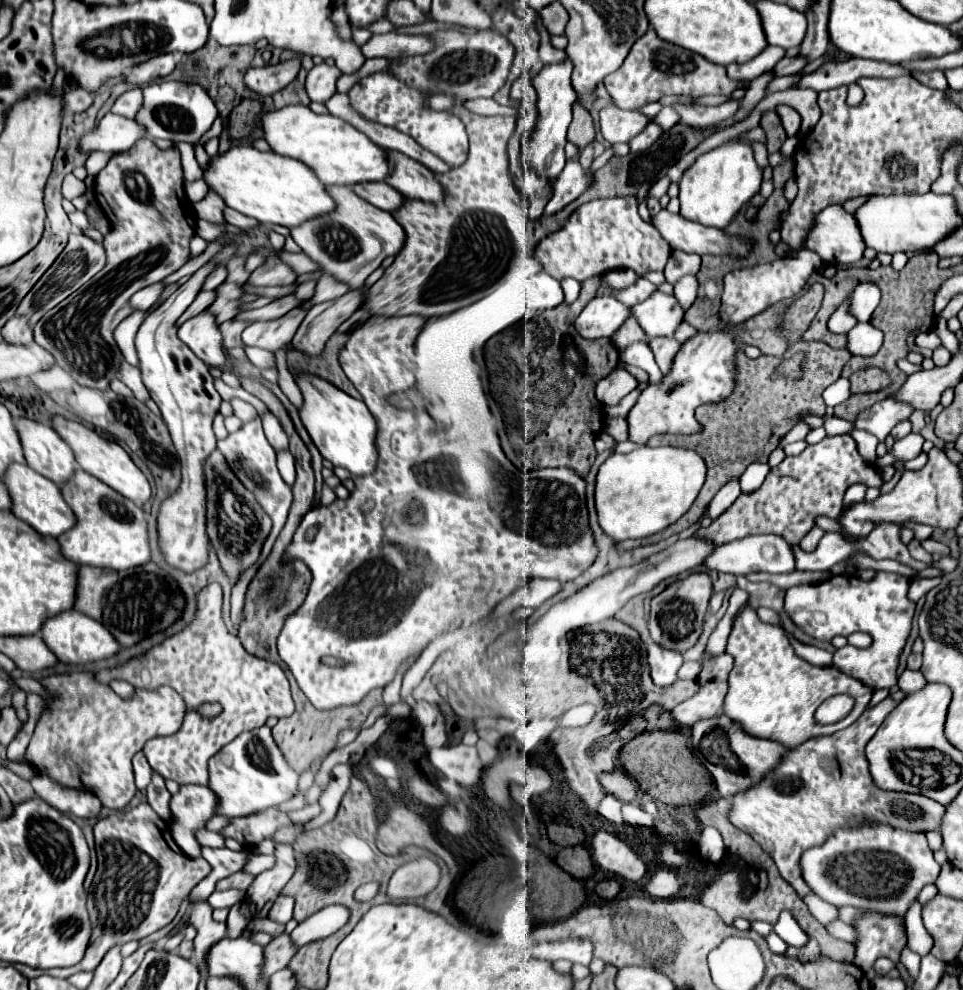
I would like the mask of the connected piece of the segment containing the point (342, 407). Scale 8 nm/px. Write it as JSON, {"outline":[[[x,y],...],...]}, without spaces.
{"outline":[[[293,374],[295,384],[303,394],[303,406],[299,408],[299,418],[309,432],[313,444],[325,460],[335,466],[347,468],[355,474],[369,474],[375,468],[377,448],[375,448],[375,420],[363,400],[355,400],[331,382],[317,378],[313,374]]]}

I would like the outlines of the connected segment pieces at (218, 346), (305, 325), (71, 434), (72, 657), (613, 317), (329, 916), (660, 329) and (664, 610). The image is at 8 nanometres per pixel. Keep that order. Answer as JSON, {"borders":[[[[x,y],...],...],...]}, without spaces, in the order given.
{"borders":[[[[201,312],[187,320],[179,326],[179,338],[209,368],[221,368],[225,364],[221,332],[213,320],[213,314]]],[[[349,288],[349,292],[345,292],[343,296],[335,298],[335,300],[327,300],[321,304],[313,304],[301,326],[297,328],[295,336],[293,336],[293,346],[297,346],[297,350],[317,356],[321,354],[325,342],[329,340],[329,336],[363,304],[363,290],[355,290]]],[[[51,416],[51,428],[59,434],[59,438],[63,438],[69,444],[69,448],[75,454],[75,460],[77,460],[79,468],[83,468],[91,476],[99,478],[101,482],[105,482],[107,486],[111,486],[113,490],[117,490],[119,494],[123,494],[125,498],[135,502],[137,506],[145,504],[151,498],[151,486],[149,486],[147,478],[143,476],[143,472],[133,464],[129,454],[117,442],[105,440],[99,434],[95,434],[93,430],[85,428],[83,424],[67,420],[63,416]]],[[[67,610],[67,612],[59,612],[51,618],[47,618],[41,626],[41,638],[43,642],[49,646],[49,650],[67,664],[85,664],[89,660],[99,660],[99,658],[107,658],[117,654],[119,644],[113,640],[111,632],[107,632],[105,626],[101,626],[97,620],[75,612],[75,610]]],[[[601,296],[601,298],[593,298],[583,308],[583,312],[577,316],[575,328],[583,338],[595,340],[603,336],[613,336],[629,316],[631,310],[625,304],[621,304],[615,298]]],[[[343,904],[325,906],[319,912],[305,918],[303,922],[299,922],[299,926],[291,932],[291,942],[299,950],[311,942],[323,940],[323,938],[335,934],[337,930],[341,930],[349,922],[349,916],[351,916],[351,912]]],[[[655,290],[647,300],[635,304],[631,310],[649,338],[673,336],[675,328],[683,322],[683,308],[679,308],[673,296],[663,294],[661,290]]],[[[695,572],[683,580],[671,582],[661,594],[657,594],[651,600],[651,618],[649,618],[651,638],[669,650],[685,652],[687,648],[691,648],[701,634],[703,616],[707,612],[711,594],[713,594],[711,576],[705,572]]]]}

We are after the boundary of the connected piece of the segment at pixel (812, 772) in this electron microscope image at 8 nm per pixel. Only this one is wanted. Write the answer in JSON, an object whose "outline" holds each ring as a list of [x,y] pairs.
{"outline":[[[885,698],[875,708],[863,712],[849,728],[831,736],[811,738],[797,748],[787,750],[785,758],[765,774],[761,782],[731,798],[731,810],[727,814],[729,822],[747,832],[775,860],[779,874],[797,890],[799,896],[809,892],[809,886],[801,880],[801,850],[823,844],[825,836],[829,836],[833,828],[845,826],[845,820],[867,816],[897,824],[897,828],[911,832],[939,830],[945,806],[919,794],[881,792],[869,776],[865,744],[877,732],[885,714],[889,714],[893,706],[895,702]]]}

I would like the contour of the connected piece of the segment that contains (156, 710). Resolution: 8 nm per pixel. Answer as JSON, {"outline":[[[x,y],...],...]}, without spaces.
{"outline":[[[93,672],[51,674],[39,678],[39,684],[47,692],[45,696],[41,696],[45,702],[45,712],[41,714],[41,720],[35,726],[25,756],[19,762],[31,766],[35,772],[43,776],[49,776],[63,788],[95,794],[101,800],[101,804],[109,810],[123,810],[137,792],[131,768],[133,754],[143,750],[145,742],[155,736],[171,736],[173,732],[179,732],[181,722],[187,714],[185,700],[171,686],[159,686],[153,692],[135,688],[135,694],[129,700],[123,700],[107,684],[101,684]]]}

